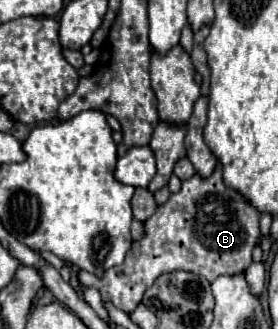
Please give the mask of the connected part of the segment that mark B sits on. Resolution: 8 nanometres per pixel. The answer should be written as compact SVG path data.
M218 167L208 179L194 175L182 181L182 189L172 193L168 203L160 205L156 213L146 221L146 233L140 241L132 243L122 265L106 271L102 279L80 271L78 279L86 287L96 287L102 299L110 301L118 309L132 313L142 301L142 295L158 275L166 271L190 271L202 275L210 283L220 275L238 275L252 263L252 249L260 235L260 213L226 187L222 181L222 167Z

